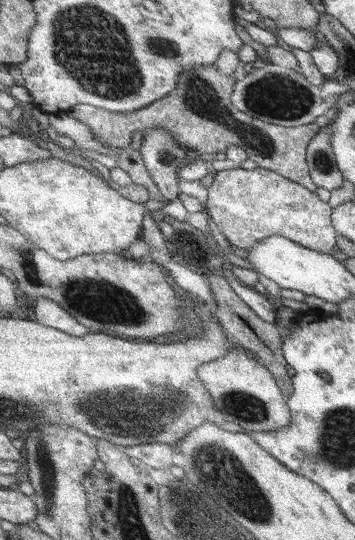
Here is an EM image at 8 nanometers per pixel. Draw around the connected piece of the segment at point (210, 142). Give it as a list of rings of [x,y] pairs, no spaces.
[[[215,64],[203,65],[185,71],[181,74],[177,90],[139,111],[115,113],[89,104],[79,104],[67,113],[87,123],[91,131],[95,131],[93,135],[109,147],[128,147],[135,131],[145,133],[151,129],[165,129],[173,133],[179,145],[190,153],[199,152],[201,156],[212,158],[216,153],[226,154],[232,146],[239,146],[246,149],[258,168],[273,170],[313,192],[317,191],[318,186],[312,179],[307,154],[311,140],[322,127],[317,123],[294,128],[278,126],[243,113],[232,100],[236,83],[235,77],[221,74]]]

